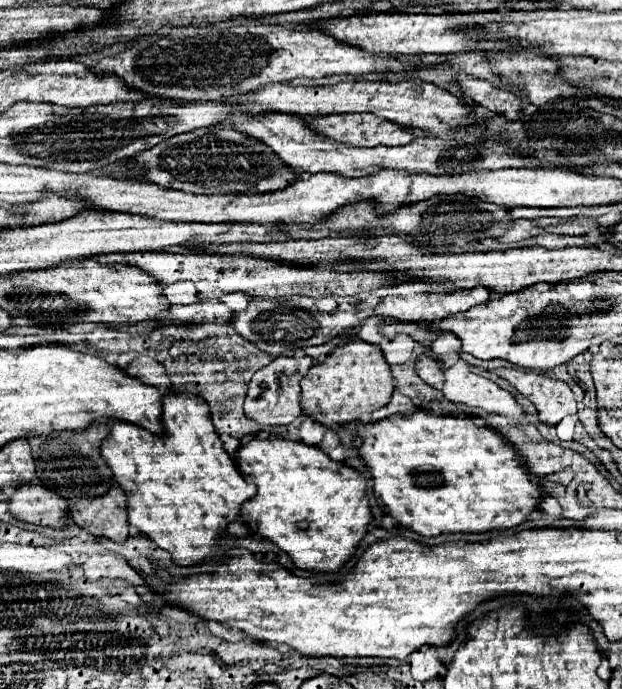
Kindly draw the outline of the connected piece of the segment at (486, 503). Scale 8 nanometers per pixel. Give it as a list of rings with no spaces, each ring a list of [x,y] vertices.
[[[417,408],[413,414],[395,414],[379,422],[359,424],[355,434],[363,440],[359,452],[373,476],[377,504],[385,514],[421,536],[515,528],[537,508],[541,488],[531,472],[523,468],[519,454],[497,432],[477,426],[473,416],[435,416]]]

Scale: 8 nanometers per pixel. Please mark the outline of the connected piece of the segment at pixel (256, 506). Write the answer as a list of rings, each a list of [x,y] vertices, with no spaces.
[[[257,436],[243,438],[235,452],[235,460],[239,470],[257,486],[257,494],[241,504],[241,516],[249,518],[249,528],[255,534],[273,540],[283,552],[287,552],[297,568],[335,572],[355,554],[355,548],[365,536],[367,524],[371,522],[371,510],[365,496],[365,476],[343,462],[331,460],[317,446],[277,436],[267,440]]]

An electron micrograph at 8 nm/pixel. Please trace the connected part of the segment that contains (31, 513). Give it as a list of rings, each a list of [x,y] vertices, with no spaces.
[[[23,484],[15,488],[13,498],[7,502],[9,512],[23,522],[61,528],[65,526],[67,500],[41,484]]]

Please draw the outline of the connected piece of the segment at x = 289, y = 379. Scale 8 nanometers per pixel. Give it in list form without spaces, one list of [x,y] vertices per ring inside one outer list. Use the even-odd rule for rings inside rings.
[[[301,356],[301,358],[273,358],[267,366],[259,368],[251,382],[249,390],[245,396],[245,414],[261,424],[269,426],[281,426],[281,424],[291,424],[297,416],[301,416],[301,386],[299,382],[303,380],[305,372],[313,366],[311,356]]]

